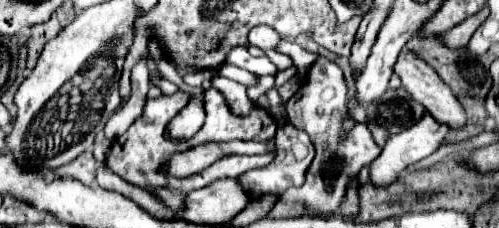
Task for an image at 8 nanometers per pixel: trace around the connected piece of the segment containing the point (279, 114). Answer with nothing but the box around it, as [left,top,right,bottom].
[238,90,314,202]

